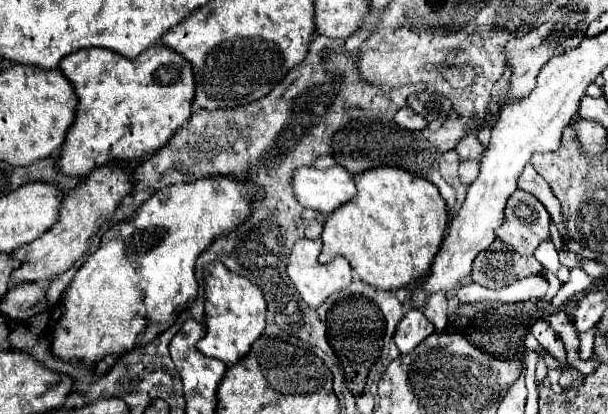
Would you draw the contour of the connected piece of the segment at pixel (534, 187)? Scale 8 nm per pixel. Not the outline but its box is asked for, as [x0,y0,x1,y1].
[517,164,569,240]

